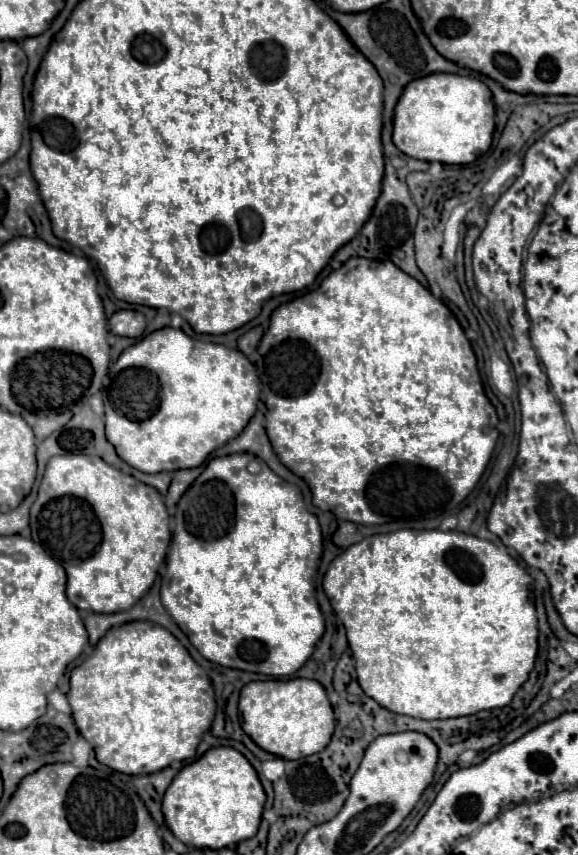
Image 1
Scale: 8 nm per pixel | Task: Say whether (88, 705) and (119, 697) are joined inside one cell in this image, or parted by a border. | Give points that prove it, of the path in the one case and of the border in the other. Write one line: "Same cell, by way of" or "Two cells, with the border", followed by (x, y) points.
Same cell, by way of (106, 710)

